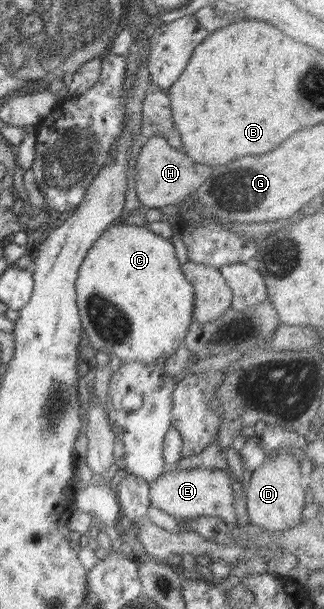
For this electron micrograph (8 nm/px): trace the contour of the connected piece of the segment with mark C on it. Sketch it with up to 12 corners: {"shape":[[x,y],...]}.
{"shape":[[107,227],[79,267],[92,347],[169,357],[195,294],[174,246]]}

